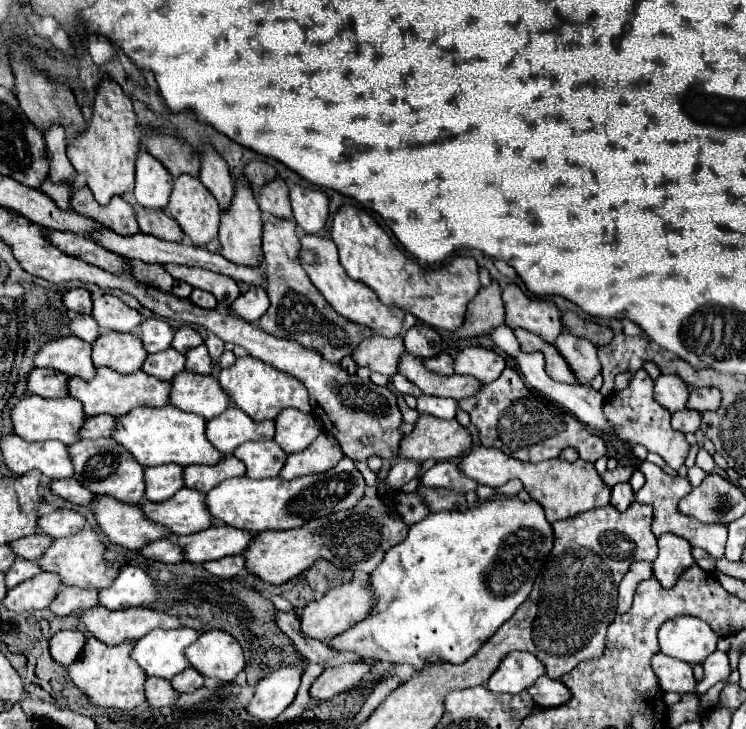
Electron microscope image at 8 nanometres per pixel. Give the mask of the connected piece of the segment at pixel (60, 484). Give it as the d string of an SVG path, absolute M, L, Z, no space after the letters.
M72 478L52 480L50 482L50 490L52 490L52 494L56 494L56 496L60 496L64 500L70 500L74 504L82 504L82 506L88 506L90 500L96 498L96 496L92 496L92 492L88 492L88 488L82 488Z

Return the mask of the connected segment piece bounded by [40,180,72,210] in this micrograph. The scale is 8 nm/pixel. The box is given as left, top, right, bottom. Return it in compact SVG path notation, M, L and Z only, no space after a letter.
M44 180L44 184L42 184L42 188L40 188L46 196L50 196L56 204L58 204L58 208L62 208L62 210L70 210L70 196L72 196L72 190L70 190L70 186L62 186L62 184L52 184L52 180Z

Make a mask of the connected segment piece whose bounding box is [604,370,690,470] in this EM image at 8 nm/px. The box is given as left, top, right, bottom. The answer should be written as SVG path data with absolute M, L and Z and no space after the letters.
M638 370L628 388L624 388L620 392L612 392L606 398L604 414L608 416L610 424L614 424L614 432L620 438L624 438L632 444L646 446L648 452L656 452L658 456L662 456L666 460L666 464L672 470L678 470L684 464L690 446L688 446L684 434L672 430L670 412L666 408L660 408L660 404L656 404L656 400L652 398L652 390L654 390L652 378L644 370Z

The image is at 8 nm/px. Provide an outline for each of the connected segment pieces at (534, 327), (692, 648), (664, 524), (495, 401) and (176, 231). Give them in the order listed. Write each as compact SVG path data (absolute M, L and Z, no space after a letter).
M508 284L502 292L502 302L506 308L506 322L508 328L524 328L544 342L554 344L554 340L564 330L560 322L560 310L550 300L528 298L516 284Z
M676 616L658 630L660 650L688 664L700 664L716 650L716 632L694 616Z
M644 460L638 470L644 474L646 482L644 486L636 492L636 500L638 502L646 502L654 508L654 520L652 520L652 532L656 536L662 536L666 532L672 532L684 540L688 540L692 546L700 546L702 550L708 552L708 558L702 562L704 570L716 570L714 568L714 562L718 558L724 556L724 544L726 544L726 524L704 524L704 522L698 522L696 518L690 518L690 516L684 516L682 512L678 512L678 502L690 494L692 490L692 484L688 482L688 478L680 478L680 476L670 476L666 474L660 466Z
M510 366L504 368L498 380L482 386L470 398L462 398L458 402L458 408L470 414L472 424L478 428L482 446L498 448L506 456L520 462L536 464L542 460L550 460L568 446L576 448L578 456L586 462L596 462L606 454L606 444L602 436L590 432L584 424L580 424L580 420L576 420L558 404L552 404L536 392L530 392L518 372Z
M138 204L134 208L136 208L136 218L138 218L142 234L150 234L150 236L156 236L166 242L182 242L184 240L180 226L166 212L152 212L148 208L140 208Z

